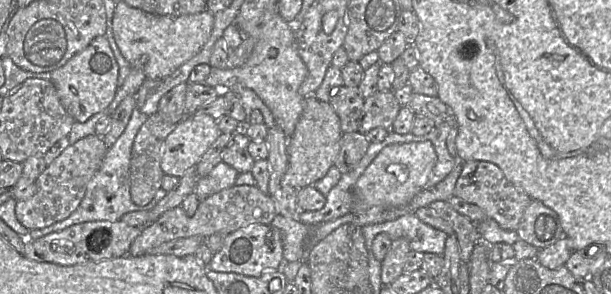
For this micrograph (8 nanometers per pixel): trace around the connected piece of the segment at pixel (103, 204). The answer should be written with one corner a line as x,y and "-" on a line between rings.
137,107
133,110
130,120
120,135
120,137
114,142
112,146
108,148
108,151
102,161
100,169
95,173
90,182
87,185
86,193
77,207
77,209
66,219
56,222
55,224
42,228
32,229
28,232
28,238
36,240
42,238
52,232
61,231
71,225
90,222
90,221
118,221
127,213
134,211
146,210
150,211
156,204
166,196
167,192
160,188
152,201
144,206
136,205
131,199
131,182
130,182
130,161
131,152
134,143
134,139
147,120
148,116
142,113

